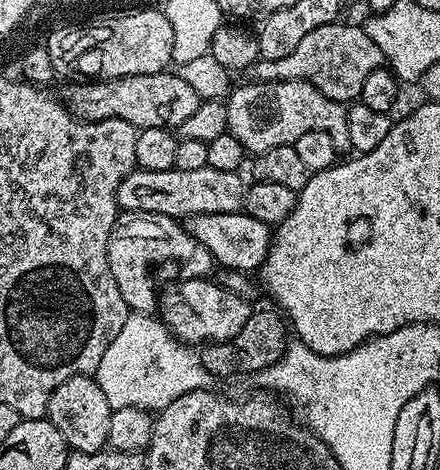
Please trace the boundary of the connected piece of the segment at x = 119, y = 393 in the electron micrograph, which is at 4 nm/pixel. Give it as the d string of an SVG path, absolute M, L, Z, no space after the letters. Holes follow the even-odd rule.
M130 311L127 322L123 322L123 330L119 330L117 337L109 343L99 362L95 379L114 409L135 406L153 410L158 407L153 396L158 396L161 402L171 401L192 388L204 388L210 383L211 377L202 369L200 359L182 347L160 319L153 318L143 312ZM176 364L189 365L178 372L169 372Z

